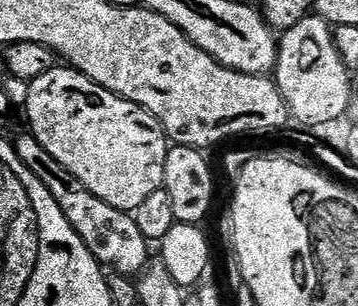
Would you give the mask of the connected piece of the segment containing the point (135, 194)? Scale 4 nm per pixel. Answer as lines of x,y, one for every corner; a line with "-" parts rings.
69,66
49,68
40,78
30,81
28,102
24,105
26,120
30,123
29,135
40,142
64,170
72,173
82,185
96,198
108,202
121,212
133,213
158,188
163,187
164,162
168,151
168,137
162,124
152,114
127,100
121,100
116,94
104,90
84,74

